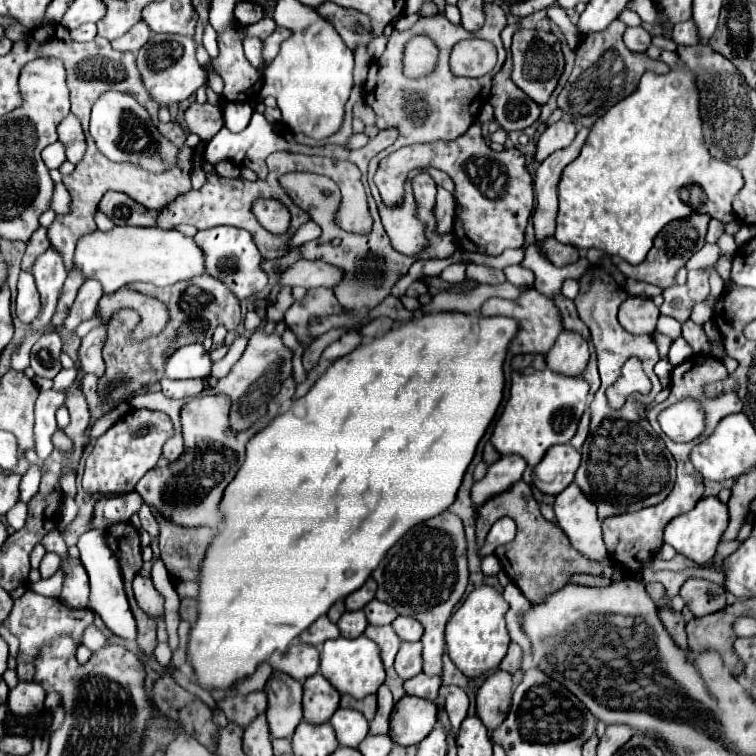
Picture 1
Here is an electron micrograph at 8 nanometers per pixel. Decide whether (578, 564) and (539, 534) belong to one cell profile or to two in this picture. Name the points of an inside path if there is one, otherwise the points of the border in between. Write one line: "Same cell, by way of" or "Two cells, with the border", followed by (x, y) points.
Same cell, by way of (562, 549)

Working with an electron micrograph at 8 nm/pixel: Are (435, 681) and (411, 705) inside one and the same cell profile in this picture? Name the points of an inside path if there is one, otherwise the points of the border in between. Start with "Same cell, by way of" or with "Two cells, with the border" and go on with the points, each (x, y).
Two cells, with the border (405, 694), (419, 696), (422, 698), (429, 698), (430, 700), (438, 701)

